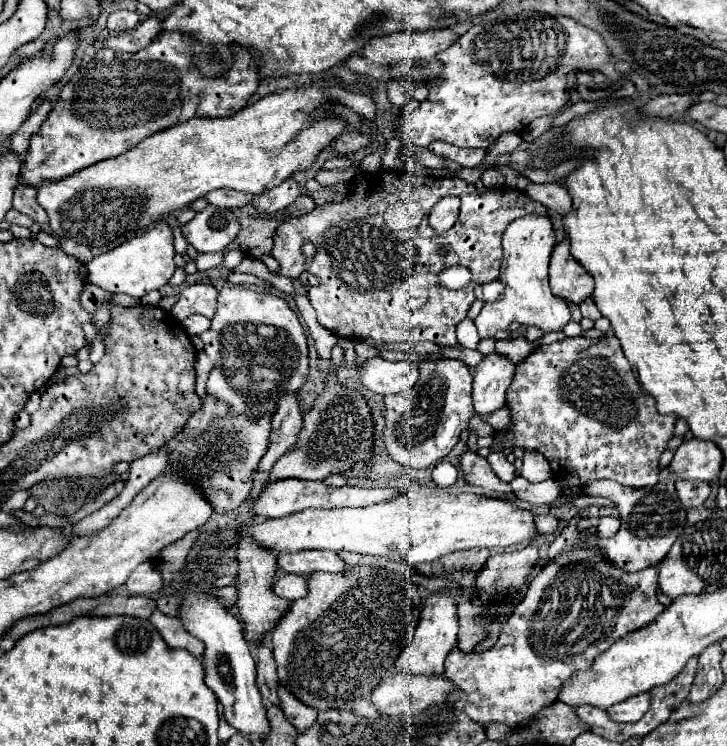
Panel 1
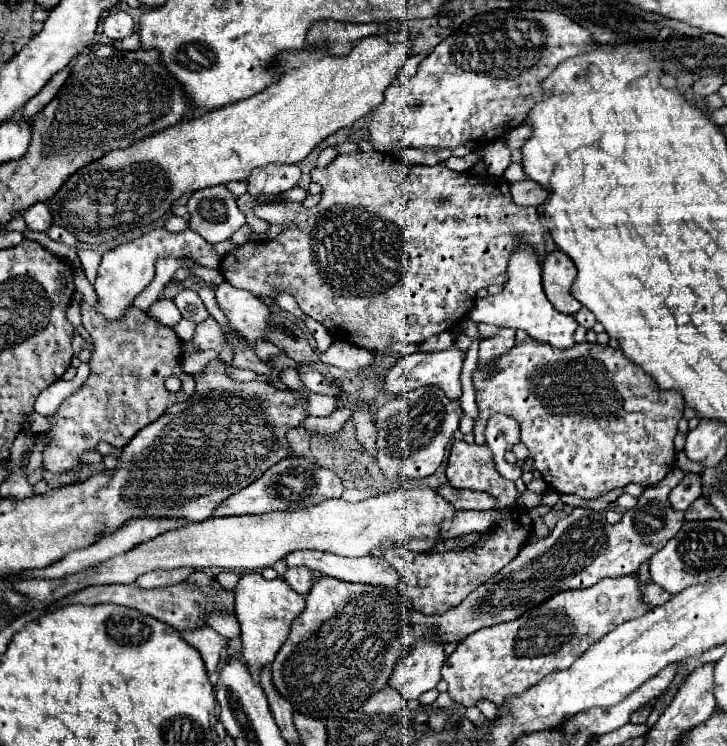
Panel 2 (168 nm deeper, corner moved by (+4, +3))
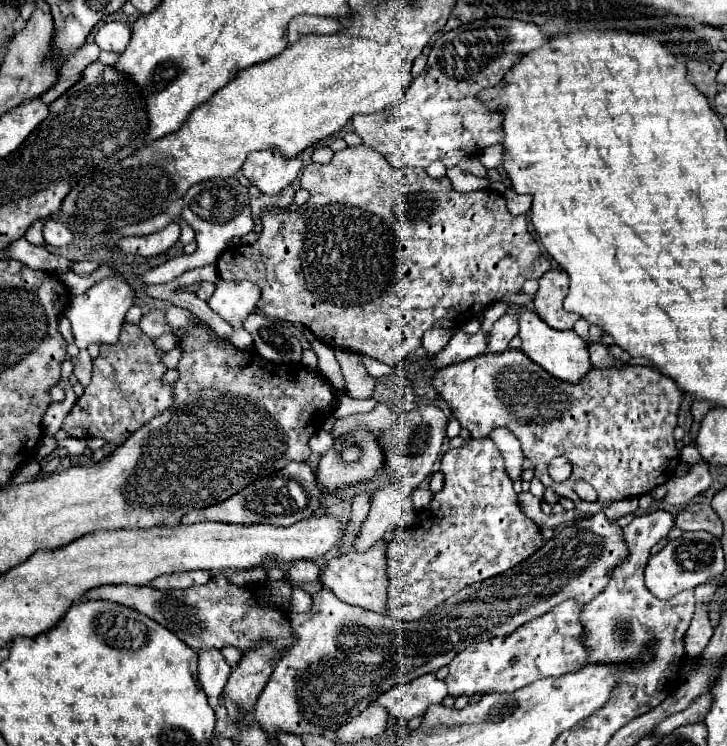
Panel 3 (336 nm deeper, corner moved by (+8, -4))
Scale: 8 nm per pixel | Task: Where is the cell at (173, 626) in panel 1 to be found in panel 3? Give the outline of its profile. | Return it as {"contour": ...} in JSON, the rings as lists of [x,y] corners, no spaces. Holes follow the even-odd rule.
{"contour":[[[202,650],[200,662],[198,662],[198,682],[204,694],[220,696],[228,682],[230,670],[232,668],[226,664],[220,650]]]}

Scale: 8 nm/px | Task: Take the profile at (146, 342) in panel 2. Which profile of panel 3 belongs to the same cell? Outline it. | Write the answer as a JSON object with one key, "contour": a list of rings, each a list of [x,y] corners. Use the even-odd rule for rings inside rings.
{"contour":[[[124,324],[120,340],[112,346],[100,346],[100,356],[94,360],[92,382],[76,406],[66,416],[62,428],[74,438],[104,438],[106,442],[122,444],[140,426],[172,406],[172,386],[162,382],[166,368],[162,366],[162,350],[134,324]]]}

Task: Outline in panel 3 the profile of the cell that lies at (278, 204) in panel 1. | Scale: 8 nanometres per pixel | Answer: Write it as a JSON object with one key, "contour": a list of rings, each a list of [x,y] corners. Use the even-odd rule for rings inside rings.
{"contour":[[[276,148],[256,150],[246,156],[242,174],[264,194],[278,194],[298,176],[300,158],[286,158]]]}

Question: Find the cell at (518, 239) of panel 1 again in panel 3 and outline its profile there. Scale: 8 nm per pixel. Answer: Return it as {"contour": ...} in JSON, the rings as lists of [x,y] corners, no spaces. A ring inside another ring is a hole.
{"contour":[[[534,310],[520,312],[520,334],[518,336],[522,338],[522,352],[532,362],[542,366],[550,376],[562,382],[578,384],[592,370],[590,356],[588,356],[588,344],[574,330],[564,330],[564,332],[550,330],[550,326],[542,322]]]}

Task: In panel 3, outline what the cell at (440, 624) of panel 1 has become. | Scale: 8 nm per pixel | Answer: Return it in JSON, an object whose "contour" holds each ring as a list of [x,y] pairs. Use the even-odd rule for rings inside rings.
{"contour":[[[428,674],[394,686],[392,690],[384,692],[376,704],[386,708],[392,718],[408,722],[412,718],[418,718],[424,712],[424,706],[430,706],[430,702],[442,702],[446,694],[446,684],[434,674]]]}

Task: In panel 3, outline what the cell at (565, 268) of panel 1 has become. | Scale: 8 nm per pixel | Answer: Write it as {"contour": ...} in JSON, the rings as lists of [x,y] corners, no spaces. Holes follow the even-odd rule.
{"contour":[[[550,270],[540,278],[540,288],[534,298],[536,314],[554,330],[572,330],[578,314],[566,312],[562,302],[568,292],[568,274],[564,270]]]}

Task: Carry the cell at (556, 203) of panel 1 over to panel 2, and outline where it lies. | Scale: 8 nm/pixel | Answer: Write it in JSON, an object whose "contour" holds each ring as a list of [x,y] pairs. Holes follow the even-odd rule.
{"contour":[[[522,179],[518,183],[512,183],[512,197],[518,205],[540,207],[548,199],[548,191],[532,179]]]}

